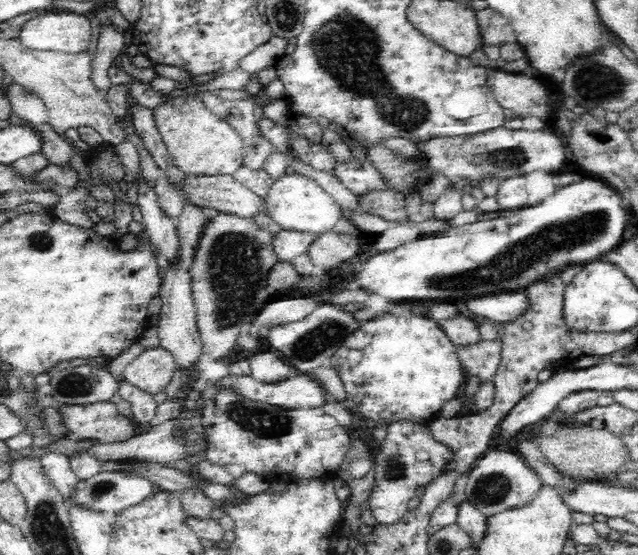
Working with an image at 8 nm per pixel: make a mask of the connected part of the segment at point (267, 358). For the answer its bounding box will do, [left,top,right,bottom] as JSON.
[248,350,299,383]

